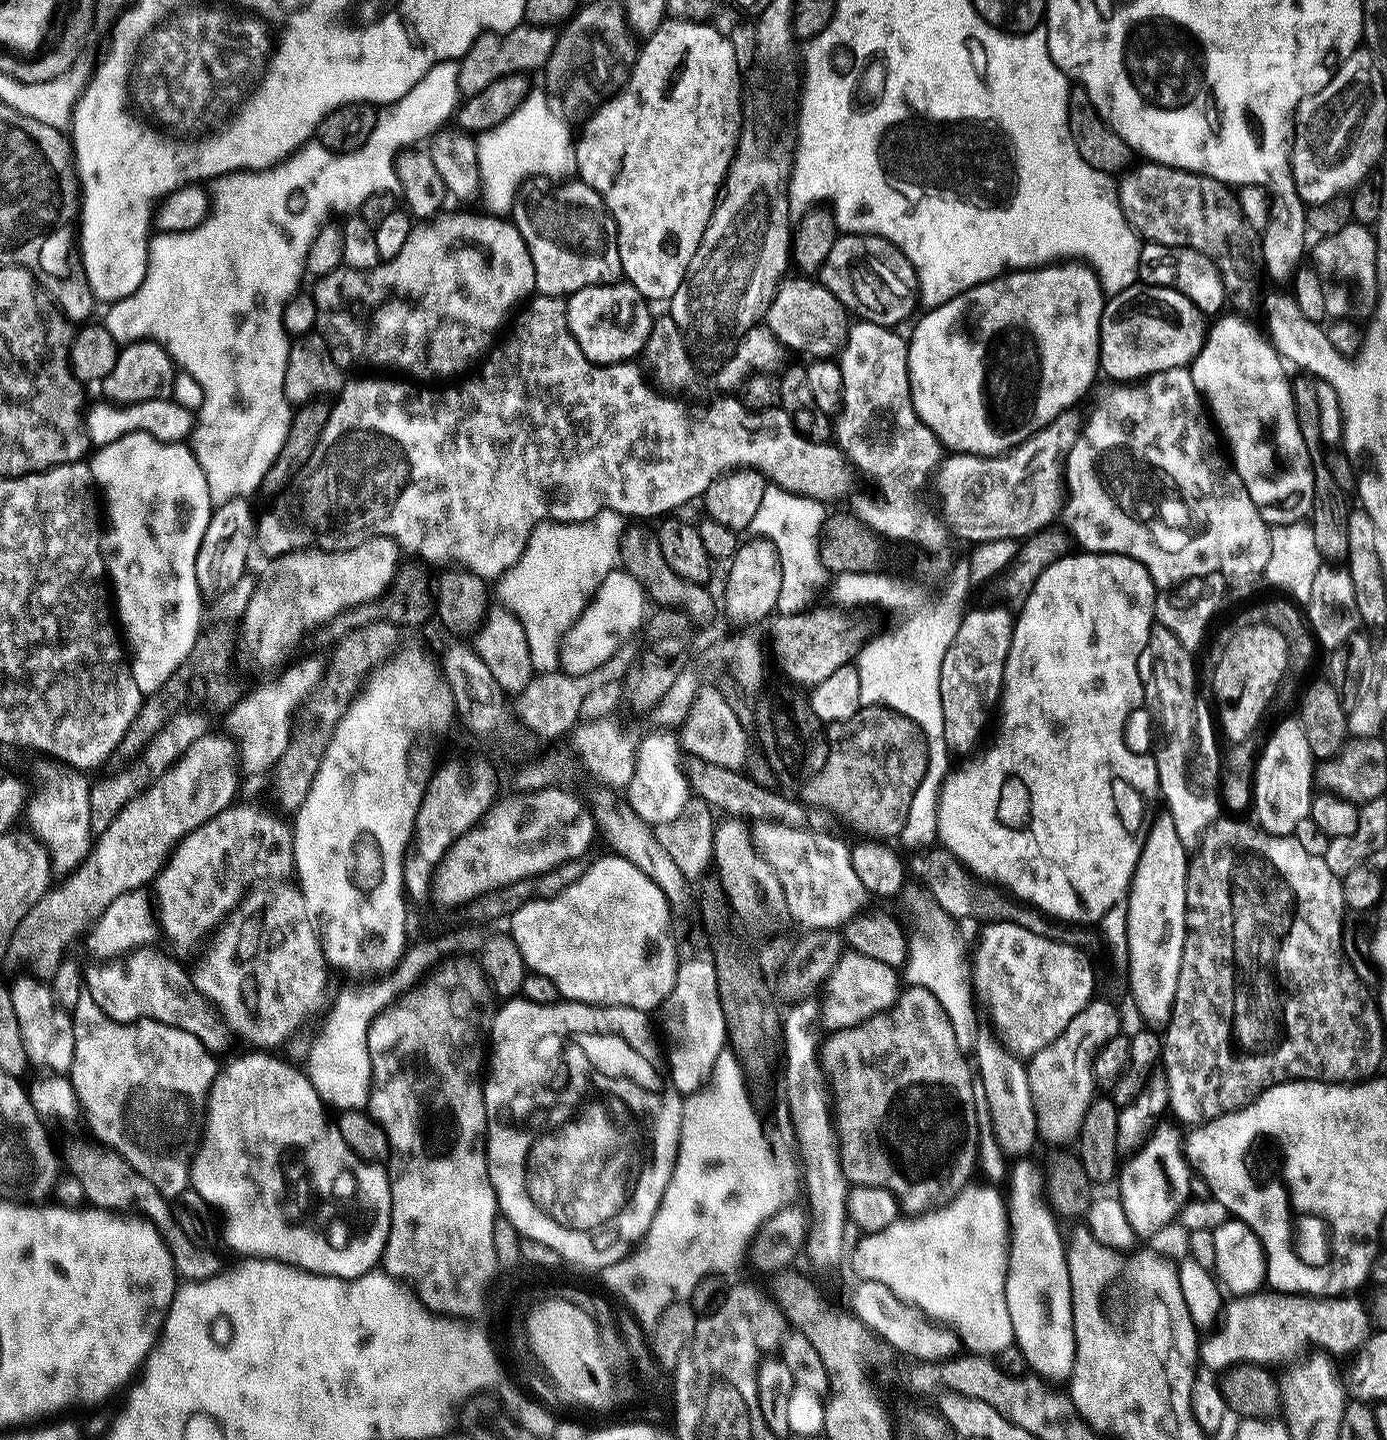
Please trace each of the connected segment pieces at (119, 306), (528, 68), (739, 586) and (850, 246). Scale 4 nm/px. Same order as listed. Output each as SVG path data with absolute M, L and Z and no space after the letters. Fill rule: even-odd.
M319 142L297 148L271 167L217 176L215 184L216 197L211 197L207 216L212 224L232 220L232 236L240 236L240 268L248 268L248 344L240 340L240 328L236 328L240 316L232 316L232 280L220 272L220 236L208 240L208 232L216 232L216 228L204 219L186 232L160 232L153 240L151 237L146 248L148 269L144 281L134 294L108 304L102 323L121 346L137 340L163 344L173 361L192 375L199 386L240 384L240 380L248 376L248 400L240 400L244 392L208 392L208 408L201 405L198 423L190 437L192 453L206 474L210 498L213 505L219 506L251 497L251 492L259 493L266 470L270 470L274 458L278 458L278 450L282 450L286 442L294 408L284 393L290 337L284 330L282 314L289 300L297 295L299 288L296 287L300 284L300 275L305 275L304 263L310 246L318 230L329 223L331 212L355 213L376 191L372 186L364 186L364 166L358 164L355 150L333 150ZM212 396L236 396L236 400L212 400Z
M521 26L509 32L483 32L470 46L465 56L460 57L456 70L457 88L460 96L467 98L478 94L478 90L486 90L494 78L502 78L515 72L535 73L543 69L550 58L552 47L556 45L557 33L550 28L534 28Z
M768 538L750 540L737 549L730 562L724 596L726 612L731 622L740 626L738 628L748 628L750 624L765 621L777 609L783 580L783 557L779 547Z
M841 235L834 246L830 246L830 254L826 254L826 262L820 267L818 280L849 313L856 315L857 312L860 315L857 317L869 324L880 324L884 328L900 326L896 324L902 323L918 308L918 300L914 295L916 272L911 262L902 254L902 250L880 236Z

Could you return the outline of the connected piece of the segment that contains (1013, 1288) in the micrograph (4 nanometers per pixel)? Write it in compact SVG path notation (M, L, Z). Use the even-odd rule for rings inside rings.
M1017 1161L1008 1176L1010 1190L1006 1192L1006 1211L1010 1242L1014 1244L1012 1264L1006 1272L1008 1318L1015 1347L1022 1350L1029 1369L1049 1382L1057 1382L1068 1380L1078 1368L1072 1286L1066 1242L1063 1235L1060 1236L1055 1215L1043 1198L1043 1171L1028 1162Z

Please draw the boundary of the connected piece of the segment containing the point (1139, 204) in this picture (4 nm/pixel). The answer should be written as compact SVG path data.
M1144 162L1137 172L1132 171L1125 171L1118 180L1120 209L1124 211L1128 225L1145 241L1175 248L1192 248L1215 264L1256 264L1258 236L1252 236L1252 230L1257 225L1250 219L1249 213L1245 212L1241 197L1236 197L1229 185L1200 172L1187 172L1155 162Z

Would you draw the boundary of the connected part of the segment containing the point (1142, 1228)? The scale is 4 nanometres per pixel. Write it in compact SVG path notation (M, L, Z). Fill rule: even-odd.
M1173 1124L1160 1125L1152 1138L1132 1156L1133 1160L1118 1172L1118 1199L1122 1202L1122 1210L1126 1210L1126 1219L1140 1238L1156 1236L1171 1220L1173 1223L1192 1196L1194 1172L1184 1155L1181 1129Z

